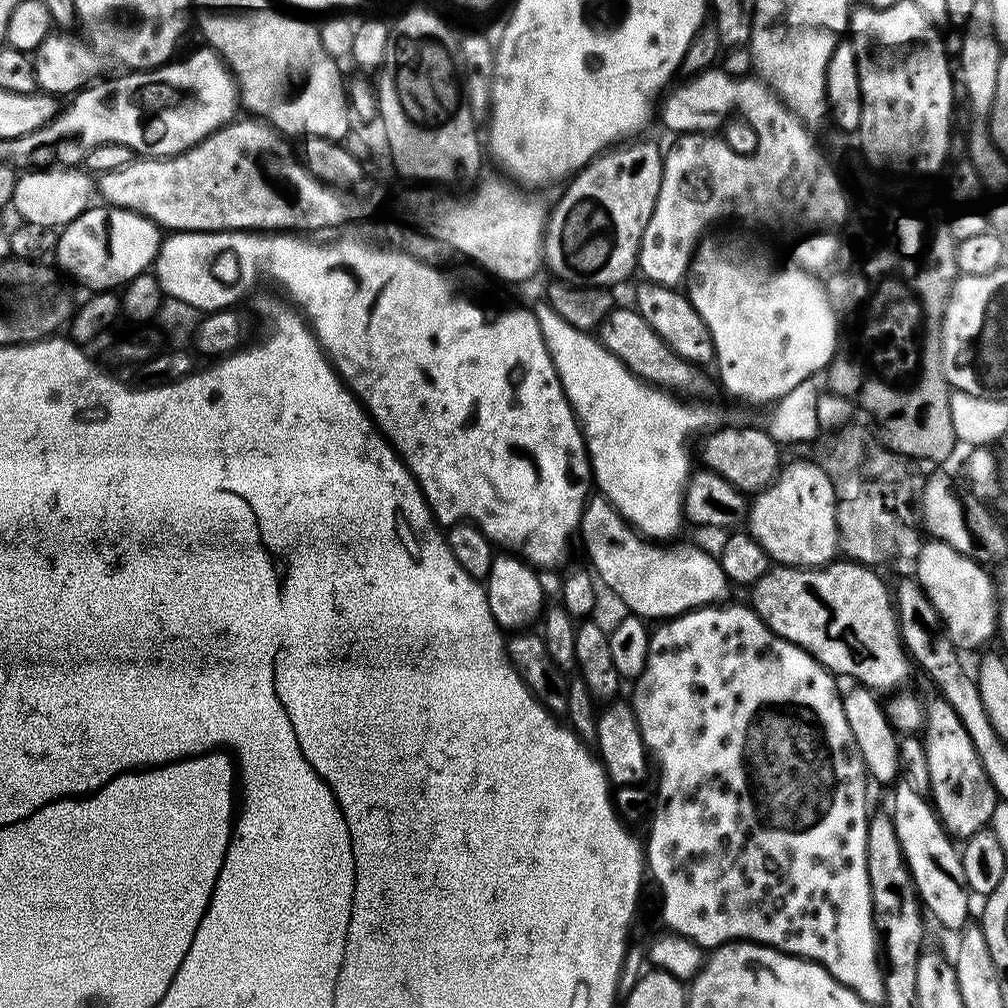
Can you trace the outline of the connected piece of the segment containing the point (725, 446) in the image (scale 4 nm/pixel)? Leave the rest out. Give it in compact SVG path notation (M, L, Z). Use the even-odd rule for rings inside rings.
M717 427L703 437L698 456L704 459L703 467L709 472L722 474L726 482L730 482L738 491L745 494L763 492L772 485L773 480L780 474L781 445L763 427L760 428L724 428Z

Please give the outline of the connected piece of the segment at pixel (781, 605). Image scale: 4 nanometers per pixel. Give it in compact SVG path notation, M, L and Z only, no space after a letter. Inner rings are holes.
M847 558L818 568L776 566L757 584L751 585L750 607L771 632L809 652L829 672L837 677L849 676L857 685L888 694L907 685L904 683L908 680L910 657L900 639L900 621L896 618L893 593L876 572L879 571L875 567Z

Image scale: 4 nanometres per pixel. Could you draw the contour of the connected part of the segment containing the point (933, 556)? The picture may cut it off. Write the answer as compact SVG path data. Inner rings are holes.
M929 539L914 561L914 579L926 590L926 598L934 602L934 610L942 618L952 645L961 650L976 644L975 632L984 640L998 632L998 584L985 565L971 560L966 554L946 546L946 542Z

